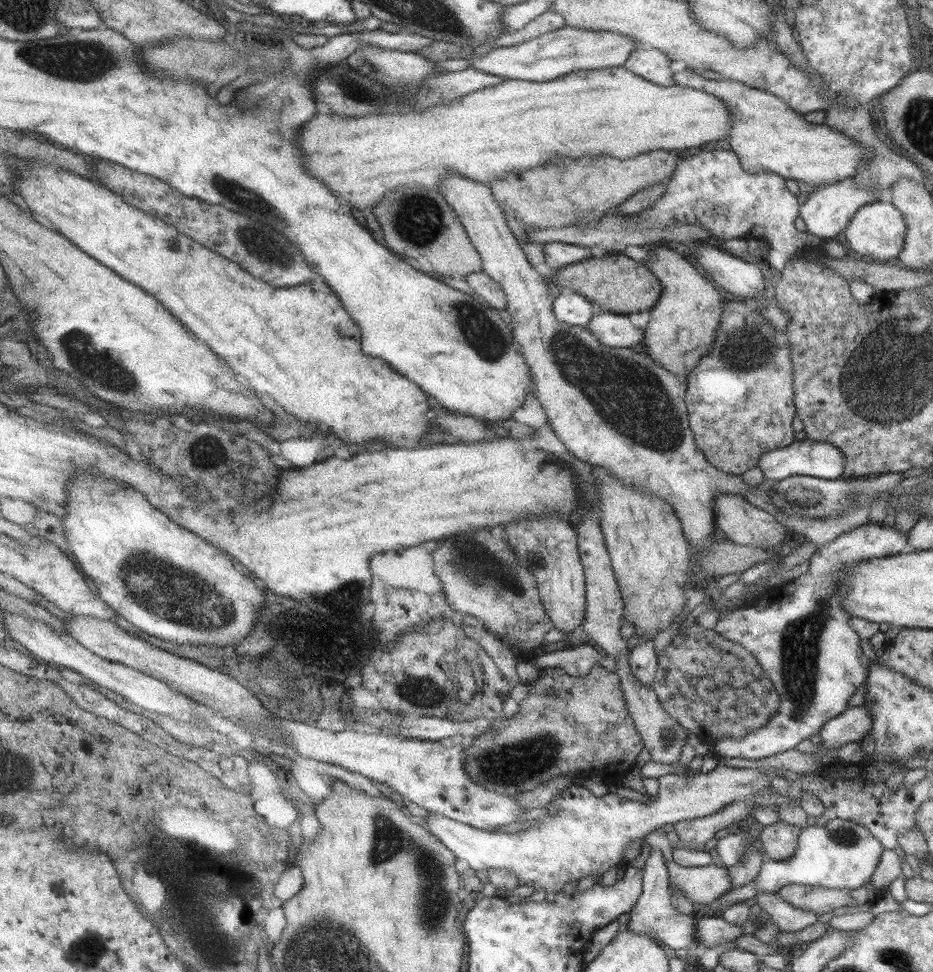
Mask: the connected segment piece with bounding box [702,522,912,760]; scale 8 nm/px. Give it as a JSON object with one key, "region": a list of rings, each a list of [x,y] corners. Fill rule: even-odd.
{"region":[[[865,522],[861,526],[844,532],[820,546],[808,558],[809,564],[805,573],[796,576],[791,584],[787,584],[787,594],[781,598],[761,598],[757,604],[736,608],[725,617],[716,621],[713,630],[725,640],[740,644],[751,657],[759,663],[764,675],[771,681],[773,690],[778,696],[778,705],[767,720],[765,726],[747,732],[743,737],[717,737],[702,739],[709,751],[718,758],[748,758],[757,760],[766,756],[795,748],[804,738],[817,735],[822,724],[847,709],[849,697],[863,684],[867,674],[868,659],[859,647],[858,634],[849,627],[851,616],[843,612],[841,596],[837,594],[837,582],[840,578],[840,568],[848,568],[856,562],[881,558],[887,555],[908,553],[912,548],[908,545],[906,532],[896,529],[896,526],[883,527],[882,522]]]}

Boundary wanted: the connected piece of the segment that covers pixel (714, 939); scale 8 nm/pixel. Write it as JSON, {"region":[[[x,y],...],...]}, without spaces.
{"region":[[[720,916],[701,917],[694,924],[694,938],[703,948],[725,944],[743,934],[739,925],[729,924]]]}

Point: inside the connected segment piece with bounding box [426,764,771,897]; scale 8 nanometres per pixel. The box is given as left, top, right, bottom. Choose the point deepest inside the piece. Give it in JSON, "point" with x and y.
{"point":[583,835]}

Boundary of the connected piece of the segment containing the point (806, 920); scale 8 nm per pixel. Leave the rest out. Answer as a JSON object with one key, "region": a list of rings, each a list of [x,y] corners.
{"region":[[[758,892],[755,896],[755,908],[762,909],[766,917],[771,917],[779,931],[795,932],[817,921],[819,914],[793,908],[782,901],[776,893]]]}

